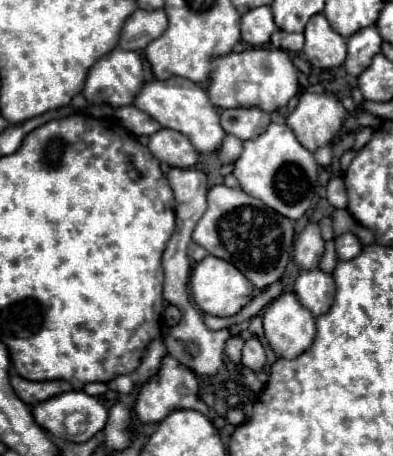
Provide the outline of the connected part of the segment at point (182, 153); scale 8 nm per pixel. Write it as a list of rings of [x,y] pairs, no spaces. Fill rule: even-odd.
[[[160,129],[158,133],[150,135],[148,141],[150,153],[162,163],[168,163],[172,167],[192,167],[198,161],[198,153],[188,141],[186,135],[174,131],[174,129]]]

